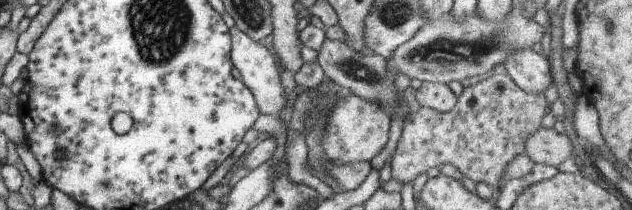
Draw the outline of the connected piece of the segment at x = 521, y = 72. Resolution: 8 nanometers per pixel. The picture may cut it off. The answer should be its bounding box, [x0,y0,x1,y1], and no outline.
[502,48,553,95]

